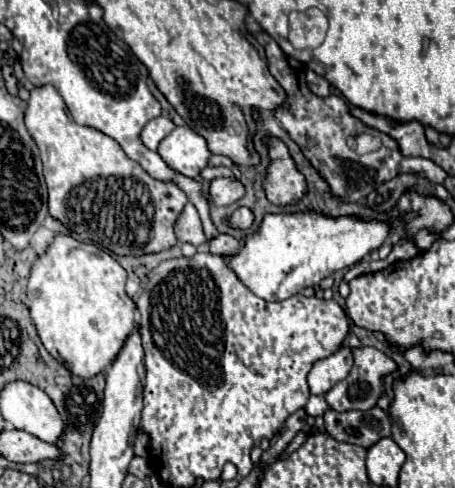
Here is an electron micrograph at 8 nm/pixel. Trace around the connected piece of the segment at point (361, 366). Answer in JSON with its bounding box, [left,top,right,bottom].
[324,348,396,410]

